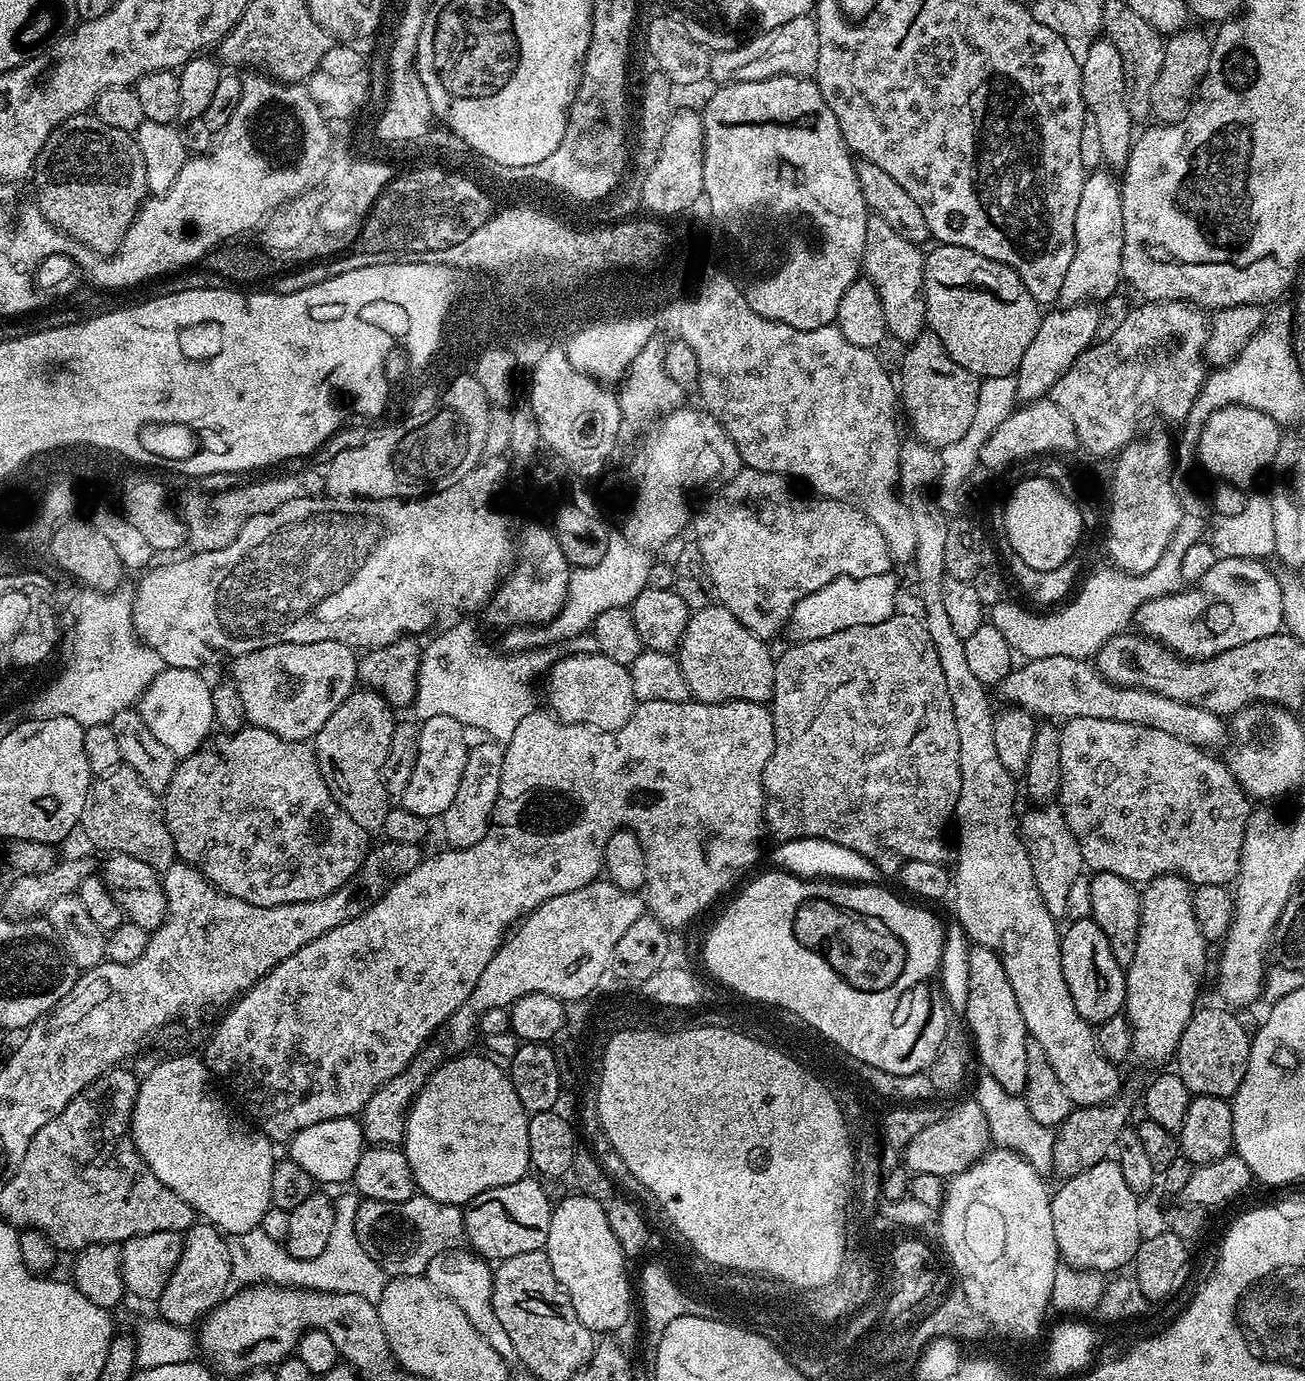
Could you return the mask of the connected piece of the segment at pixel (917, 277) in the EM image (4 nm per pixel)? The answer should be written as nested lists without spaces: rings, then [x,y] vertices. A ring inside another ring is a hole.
[[[869,215],[866,222],[866,246],[862,272],[874,286],[874,290],[878,290],[878,298],[882,302],[882,314],[886,314],[888,336],[891,339],[901,340],[901,345],[904,346],[913,344],[925,332],[928,322],[924,301],[924,258],[925,253],[917,245],[906,242],[906,238],[898,234],[898,230],[893,230],[888,223],[882,222],[882,218]]]

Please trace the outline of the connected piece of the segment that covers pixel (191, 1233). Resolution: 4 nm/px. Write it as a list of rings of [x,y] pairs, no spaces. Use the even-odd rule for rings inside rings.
[[[197,1222],[183,1233],[183,1237],[182,1254],[158,1301],[158,1307],[160,1307],[158,1316],[168,1323],[192,1326],[207,1316],[216,1307],[221,1297],[229,1291],[232,1267],[228,1241],[225,1233],[219,1228],[207,1222]]]

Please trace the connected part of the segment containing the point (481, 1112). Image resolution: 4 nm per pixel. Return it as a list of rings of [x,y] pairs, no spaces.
[[[460,1054],[457,1060],[445,1059],[443,1063],[437,1067],[436,1071],[429,1076],[428,1081],[424,1083],[424,1089],[416,1095],[415,1101],[411,1108],[408,1109],[408,1115],[404,1122],[404,1138],[402,1141],[402,1151],[406,1154],[406,1158],[410,1162],[410,1170],[416,1179],[417,1189],[423,1195],[434,1198],[438,1202],[446,1202],[447,1204],[467,1205],[478,1194],[482,1194],[491,1188],[501,1188],[507,1184],[514,1183],[515,1180],[525,1179],[526,1173],[529,1171],[528,1155],[530,1154],[530,1142],[528,1141],[528,1117],[529,1113],[524,1111],[522,1102],[518,1098],[518,1094],[512,1085],[511,1075],[507,1071],[504,1072],[496,1064],[488,1064],[488,1060],[484,1056],[464,1056],[468,1054]]]

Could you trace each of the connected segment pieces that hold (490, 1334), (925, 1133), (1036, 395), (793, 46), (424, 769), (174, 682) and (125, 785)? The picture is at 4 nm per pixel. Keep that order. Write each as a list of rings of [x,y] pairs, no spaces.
[[[463,1247],[452,1248],[449,1252],[438,1254],[428,1267],[426,1278],[446,1298],[450,1298],[470,1318],[470,1326],[482,1334],[498,1350],[498,1354],[505,1358],[511,1357],[514,1353],[514,1345],[510,1343],[510,1338],[506,1335],[506,1330],[502,1330],[502,1322],[498,1322],[498,1314],[494,1314],[492,1305],[492,1274],[494,1268],[484,1257],[476,1255],[471,1250]]]
[[[968,1098],[965,1104],[952,1108],[941,1115],[940,1120],[928,1124],[906,1145],[903,1151],[907,1171],[912,1174],[934,1174],[951,1178],[964,1172],[972,1164],[979,1164],[987,1156],[993,1143],[992,1131],[988,1128],[986,1114],[974,1098]]]
[[[1095,303],[1074,304],[1059,310],[1061,312],[1052,312],[1049,316],[1047,313],[1041,319],[1034,342],[1030,342],[1030,346],[1026,346],[1026,354],[1022,354],[1022,362],[1014,373],[1017,401],[1045,399],[1051,393],[1054,382],[1058,382],[1058,378],[1062,378],[1062,374],[1066,374],[1072,363],[1097,339],[1101,309]]]
[[[811,15],[794,18],[780,28],[759,33],[757,40],[749,39],[734,50],[712,52],[708,75],[717,85],[734,82],[758,82],[775,76],[811,77],[818,66],[818,30]]]
[[[449,716],[430,718],[420,724],[418,758],[414,762],[410,782],[406,782],[406,790],[398,798],[399,807],[425,818],[443,817],[450,802],[454,802],[458,782],[462,782],[462,770],[466,770],[470,740],[464,737],[464,732],[466,733],[465,725]]]
[[[165,667],[145,686],[138,701],[138,711],[142,722],[150,726],[154,738],[166,746],[177,758],[189,756],[204,747],[214,728],[212,715],[212,688],[200,677],[195,668]]]
[[[127,766],[97,775],[93,779],[78,828],[104,854],[130,854],[130,858],[146,862],[158,874],[165,873],[178,860],[172,835],[164,824],[161,797],[146,790],[142,778],[138,778],[138,774],[134,774],[134,770]]]

